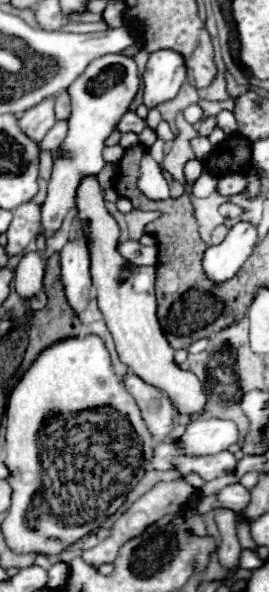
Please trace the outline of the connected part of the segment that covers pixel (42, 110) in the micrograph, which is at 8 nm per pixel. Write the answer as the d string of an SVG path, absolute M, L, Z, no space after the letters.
M46 98L44 102L32 106L18 120L20 128L36 142L42 142L42 138L54 126L54 122L56 122L56 118L54 118L54 98Z

